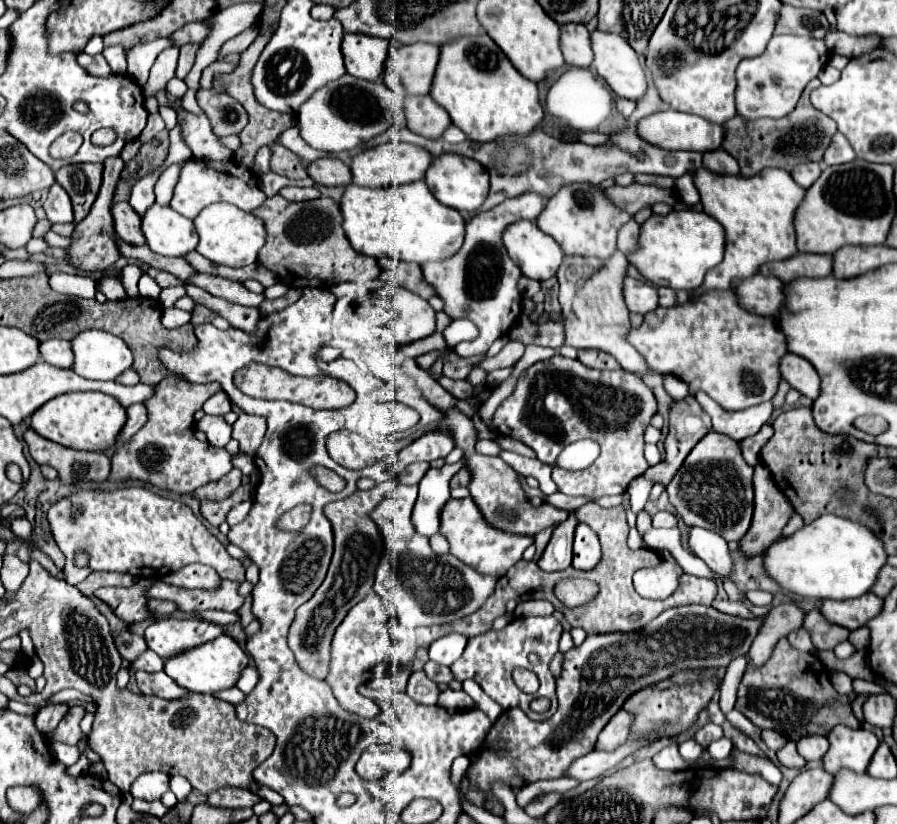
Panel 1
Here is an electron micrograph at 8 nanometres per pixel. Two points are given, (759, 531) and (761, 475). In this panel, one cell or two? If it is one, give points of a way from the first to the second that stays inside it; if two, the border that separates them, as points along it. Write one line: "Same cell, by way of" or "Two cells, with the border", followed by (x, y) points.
Same cell, by way of (775, 508)

